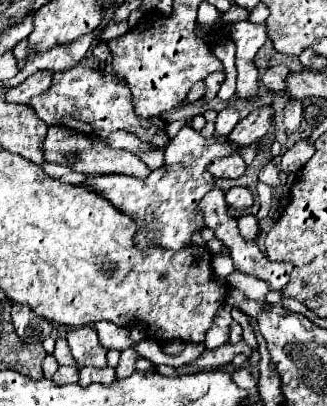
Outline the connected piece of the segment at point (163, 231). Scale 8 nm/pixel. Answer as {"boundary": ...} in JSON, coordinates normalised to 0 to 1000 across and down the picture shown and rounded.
{"boundary":[[[563,308],[544,333],[520,342],[520,357],[502,372],[502,406],[465,421],[446,446],[391,431],[269,431],[269,451],[287,456],[287,466],[349,510],[416,539],[416,603],[428,613],[453,603],[489,603],[538,618],[581,603],[581,579],[624,559],[606,495],[657,451],[651,433],[630,426],[630,406],[661,387],[716,377],[728,377],[728,367],[709,362],[685,337],[624,342],[581,308]]]}

